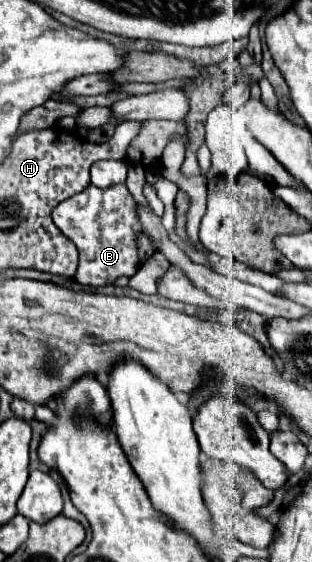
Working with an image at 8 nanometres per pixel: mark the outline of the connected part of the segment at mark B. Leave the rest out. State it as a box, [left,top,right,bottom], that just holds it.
[52,184,140,284]

